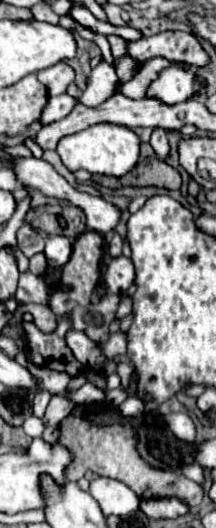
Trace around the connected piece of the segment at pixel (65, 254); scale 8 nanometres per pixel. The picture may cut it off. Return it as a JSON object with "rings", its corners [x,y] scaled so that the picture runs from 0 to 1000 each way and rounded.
{"rings":[[[236,445],[208,460],[208,483],[227,506],[292,506],[338,475],[338,456],[292,445]]]}

